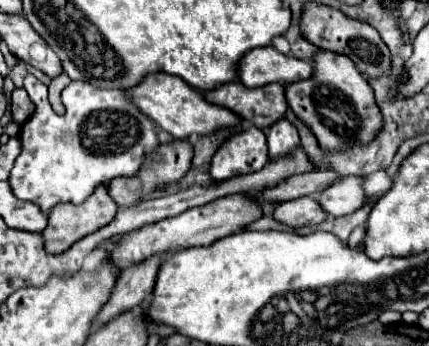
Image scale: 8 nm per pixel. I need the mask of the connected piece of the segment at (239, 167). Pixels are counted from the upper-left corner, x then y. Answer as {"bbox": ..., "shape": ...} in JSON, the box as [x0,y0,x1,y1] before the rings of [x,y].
{"bbox":[211,126,269,182],"shape":[[[249,126],[229,136],[213,154],[211,178],[215,182],[261,170],[269,162],[265,134],[257,126]]]}

